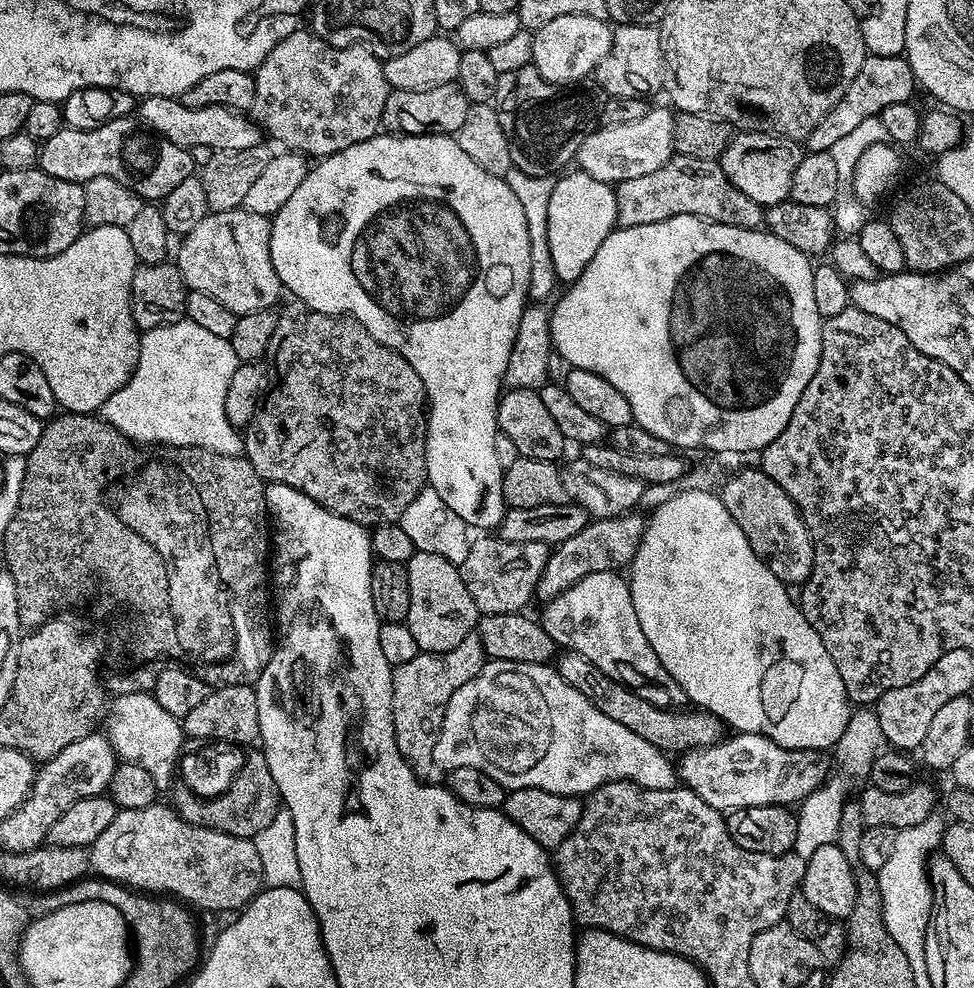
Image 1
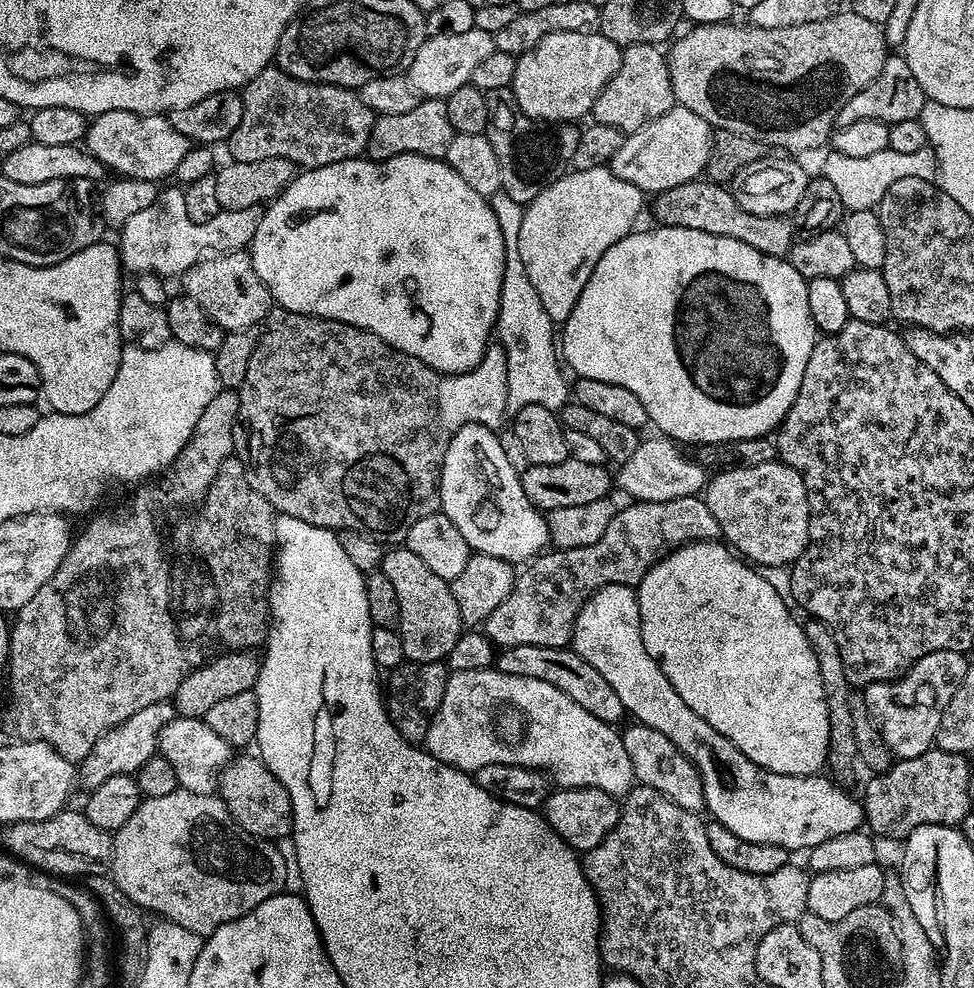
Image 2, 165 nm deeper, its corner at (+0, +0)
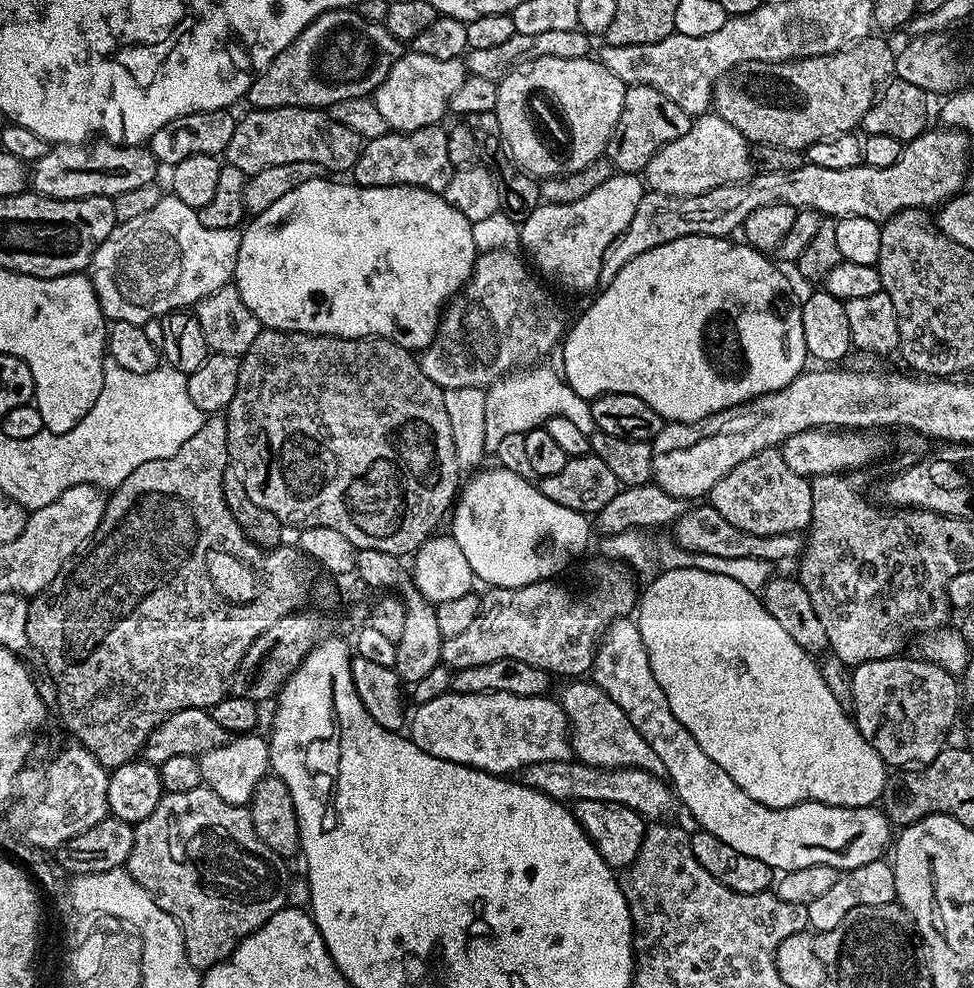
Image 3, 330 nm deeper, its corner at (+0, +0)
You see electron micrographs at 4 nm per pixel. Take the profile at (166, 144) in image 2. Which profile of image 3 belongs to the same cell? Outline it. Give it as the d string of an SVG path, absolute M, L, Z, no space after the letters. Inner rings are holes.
M96 138L83 144L49 147L48 153L31 165L30 188L55 200L73 200L83 196L115 198L126 194L126 190L138 190L138 186L153 183L157 179L156 171L158 165L147 147L113 144L107 138Z

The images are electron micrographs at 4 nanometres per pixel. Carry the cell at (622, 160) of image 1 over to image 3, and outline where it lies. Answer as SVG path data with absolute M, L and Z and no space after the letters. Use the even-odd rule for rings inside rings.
M705 114L693 119L690 130L686 130L682 138L674 138L674 142L662 145L654 158L650 158L642 176L653 192L697 196L718 186L744 183L753 175L752 164L754 168L754 152L746 137L722 117Z

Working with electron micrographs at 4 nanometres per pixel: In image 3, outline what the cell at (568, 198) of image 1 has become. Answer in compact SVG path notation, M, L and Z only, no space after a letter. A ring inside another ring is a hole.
M622 172L614 174L595 190L590 190L586 198L578 198L578 202L541 202L528 216L523 217L520 248L528 251L527 259L545 281L553 280L568 292L595 289L599 282L602 254L614 238L630 226L630 218L634 218L634 210L638 210L638 202L642 202L645 191L645 181L639 175Z

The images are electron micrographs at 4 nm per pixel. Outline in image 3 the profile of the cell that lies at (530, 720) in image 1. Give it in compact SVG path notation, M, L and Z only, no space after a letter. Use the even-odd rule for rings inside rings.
M449 690L438 698L419 705L413 716L411 713L410 739L422 750L426 750L426 754L434 754L434 758L446 758L450 762L497 774L516 774L526 766L538 762L567 760L573 755L568 722L564 719L559 703L555 699L548 699L547 695L519 696L509 692L462 694Z

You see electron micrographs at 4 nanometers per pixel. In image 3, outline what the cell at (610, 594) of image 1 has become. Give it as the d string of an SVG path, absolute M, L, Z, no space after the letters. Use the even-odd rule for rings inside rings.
M635 619L614 620L604 629L604 634L596 645L596 657L592 663L590 680L610 699L618 702L618 706L622 706L626 718L634 722L638 734L642 734L642 738L650 742L654 754L662 758L664 773L668 783L672 785L675 799L679 803L680 800L684 803L685 810L700 823L697 825L703 831L714 834L714 838L722 838L726 846L734 846L738 854L750 854L750 858L766 862L766 866L770 866L780 874L806 870L806 866L830 866L843 874L858 866L866 866L866 862L879 860L885 855L884 851L887 848L889 851L894 840L894 825L879 807L830 806L807 800L789 808L771 808L750 798L750 794L746 794L746 790L742 790L742 786L738 786L738 782L734 782L734 778L730 778L730 774L726 774L726 770L722 770L718 762L711 760L702 750L702 746L698 746L698 742L694 742L690 730L686 730L686 726L682 726L682 722L674 718L670 702L666 702L666 694L662 694L662 686L658 686L650 670L646 646L642 642L642 634Z

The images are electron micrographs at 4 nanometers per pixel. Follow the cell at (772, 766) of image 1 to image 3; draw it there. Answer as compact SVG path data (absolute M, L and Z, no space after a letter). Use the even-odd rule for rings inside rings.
M576 678L561 690L558 695L560 709L570 729L570 743L575 759L583 764L593 764L599 768L641 768L655 776L664 776L662 758L654 754L650 742L638 734L634 722L626 718L622 706L584 678Z

